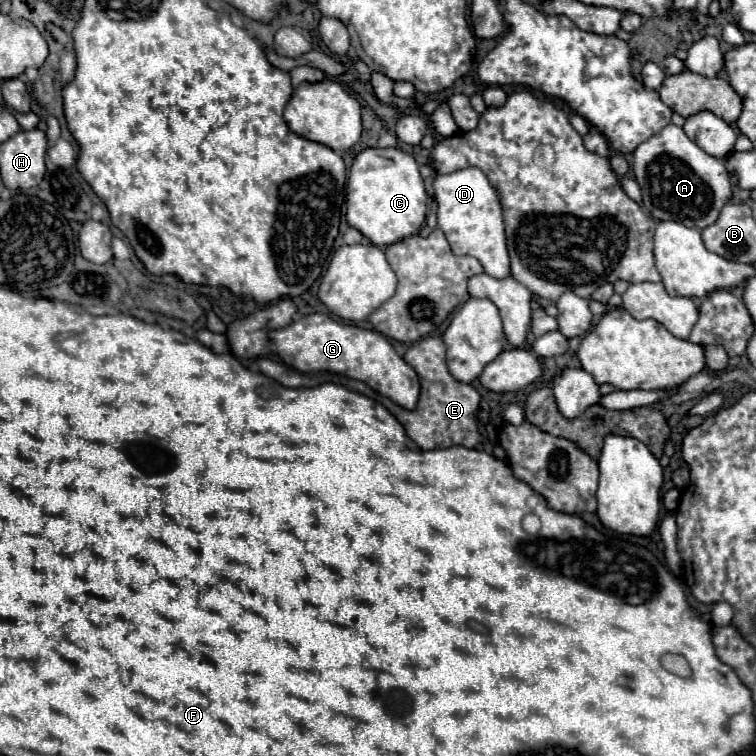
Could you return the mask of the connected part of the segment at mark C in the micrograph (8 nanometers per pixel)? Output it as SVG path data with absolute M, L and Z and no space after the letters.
M365 149L351 165L347 181L347 223L359 229L373 245L387 247L417 235L425 223L427 191L417 161L401 149Z

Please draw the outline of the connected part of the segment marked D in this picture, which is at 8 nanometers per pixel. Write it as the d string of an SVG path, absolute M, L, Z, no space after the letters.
M465 167L453 173L445 173L445 175L437 173L433 181L433 191L437 199L437 227L443 231L445 239L449 241L451 251L455 255L471 255L479 259L487 275L493 275L497 279L501 279L501 275L509 275L509 253L507 253L507 243L505 243L505 225L503 225L499 195L491 187L483 171L477 167Z

